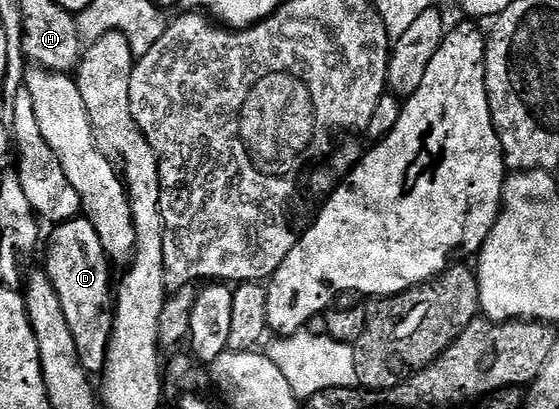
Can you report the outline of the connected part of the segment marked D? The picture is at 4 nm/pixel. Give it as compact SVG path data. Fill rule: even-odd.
M85 218L63 220L53 225L54 233L50 236L50 245L46 248L46 268L44 275L51 280L59 295L60 305L63 306L64 318L67 319L68 327L72 330L75 338L76 350L84 370L91 374L101 373L106 366L106 355L114 329L114 306L116 303L115 293L112 291L112 280L110 284L110 267L112 261L107 256L104 246L100 242L100 234L96 234L96 226Z

